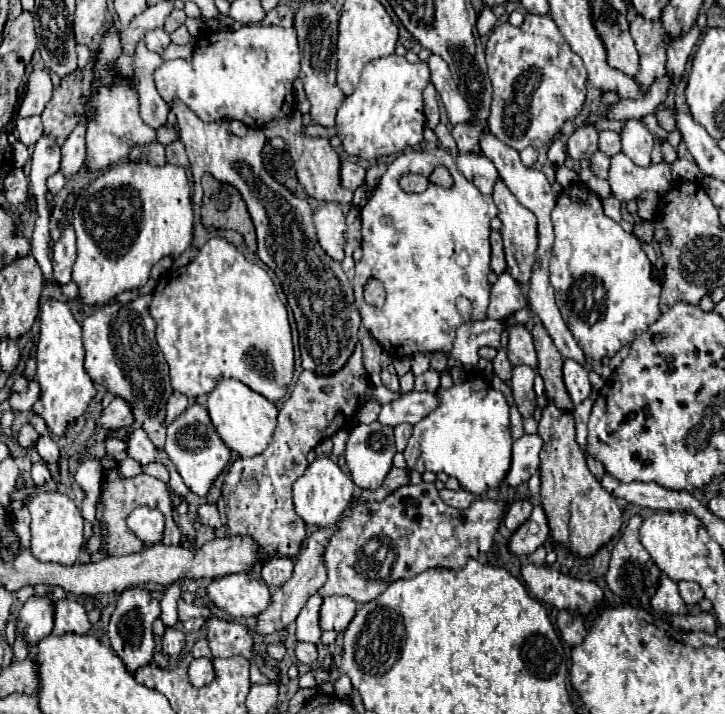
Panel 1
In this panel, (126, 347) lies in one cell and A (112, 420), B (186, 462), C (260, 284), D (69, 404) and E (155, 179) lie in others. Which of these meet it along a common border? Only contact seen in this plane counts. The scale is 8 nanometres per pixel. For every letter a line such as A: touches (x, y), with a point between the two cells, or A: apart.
A: touches (130, 406)
B: touches (165, 436)
C: touches (158, 344)
D: touches (84, 358)
E: touches (105, 303)

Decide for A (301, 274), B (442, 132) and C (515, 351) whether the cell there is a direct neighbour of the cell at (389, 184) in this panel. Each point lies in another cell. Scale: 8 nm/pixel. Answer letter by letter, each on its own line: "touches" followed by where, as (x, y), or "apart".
A: touches (355, 303)
B: touches (446, 148)
C: apart

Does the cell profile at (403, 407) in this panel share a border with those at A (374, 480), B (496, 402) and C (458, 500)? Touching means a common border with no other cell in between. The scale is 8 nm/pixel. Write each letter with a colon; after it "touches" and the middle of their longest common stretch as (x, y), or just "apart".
A: touches (384, 424)
B: touches (431, 411)
C: apart

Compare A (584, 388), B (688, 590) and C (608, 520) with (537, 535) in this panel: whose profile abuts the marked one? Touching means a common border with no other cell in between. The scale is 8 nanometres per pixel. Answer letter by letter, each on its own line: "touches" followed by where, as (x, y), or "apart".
A: apart
B: apart
C: touches (546, 518)

